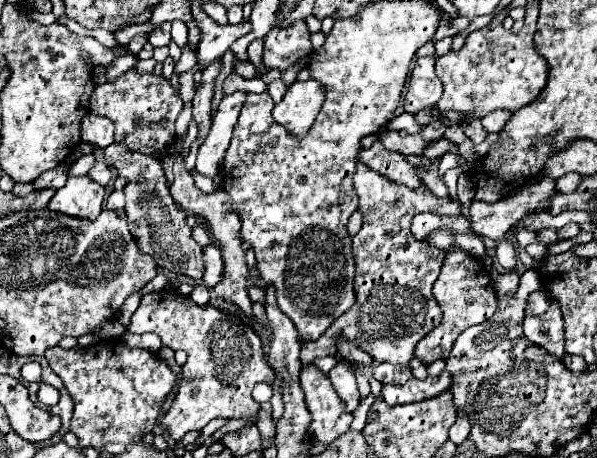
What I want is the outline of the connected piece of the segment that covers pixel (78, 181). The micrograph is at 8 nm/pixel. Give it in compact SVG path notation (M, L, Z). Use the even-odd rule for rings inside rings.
M69 177L47 207L65 215L95 219L103 209L103 195L105 189L89 177Z

